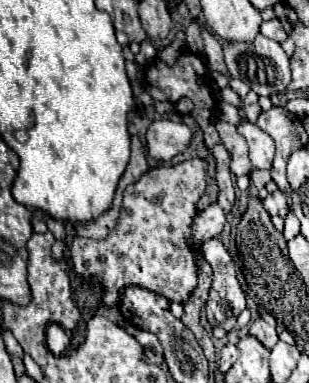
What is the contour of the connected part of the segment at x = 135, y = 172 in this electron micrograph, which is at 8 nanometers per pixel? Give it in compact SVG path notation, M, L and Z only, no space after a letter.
M133 136L133 138L131 138L131 160L129 160L129 166L127 166L125 174L121 176L121 182L119 182L119 188L117 188L117 194L115 194L115 202L113 202L113 210L119 210L119 208L121 208L123 190L125 190L129 184L137 182L147 170L149 170L149 166L147 166L145 148L143 148L139 136Z

